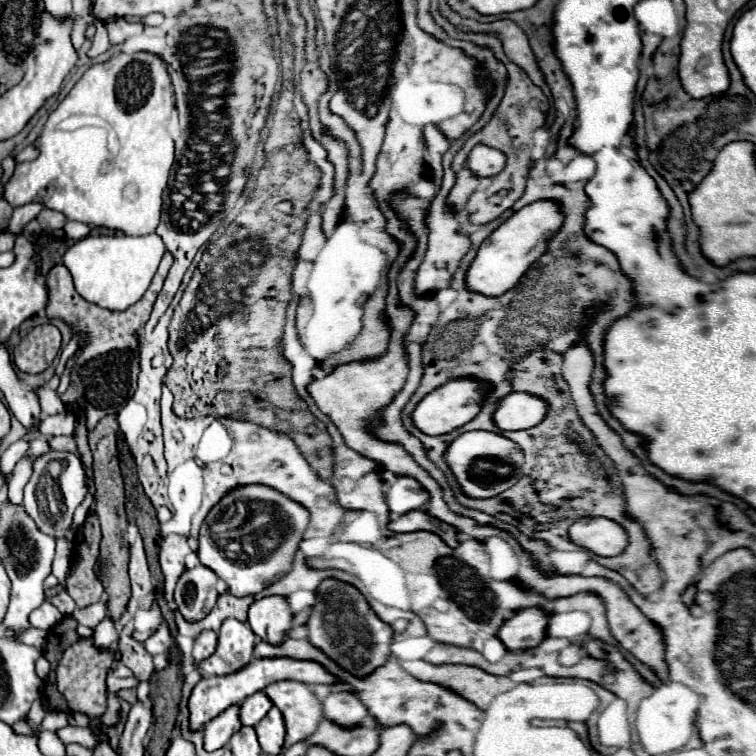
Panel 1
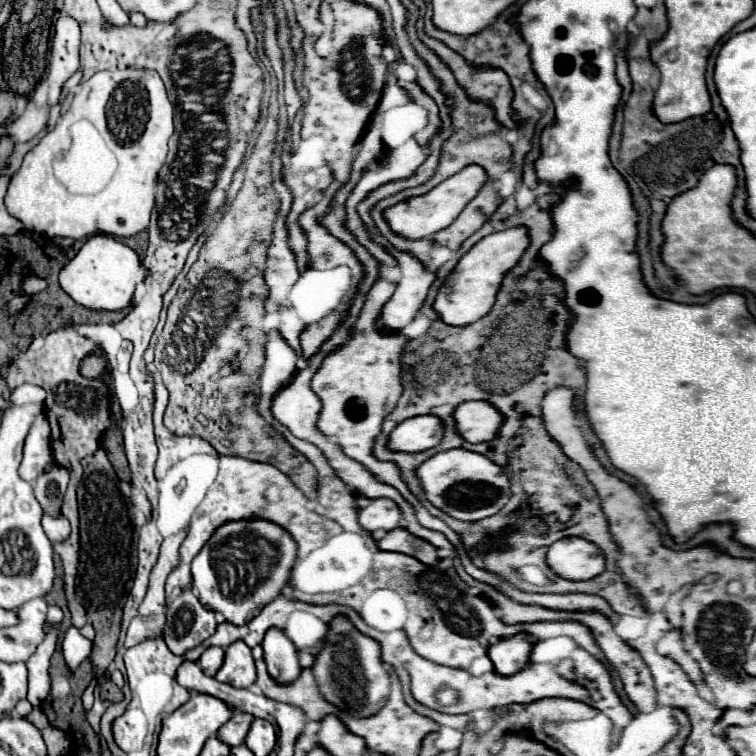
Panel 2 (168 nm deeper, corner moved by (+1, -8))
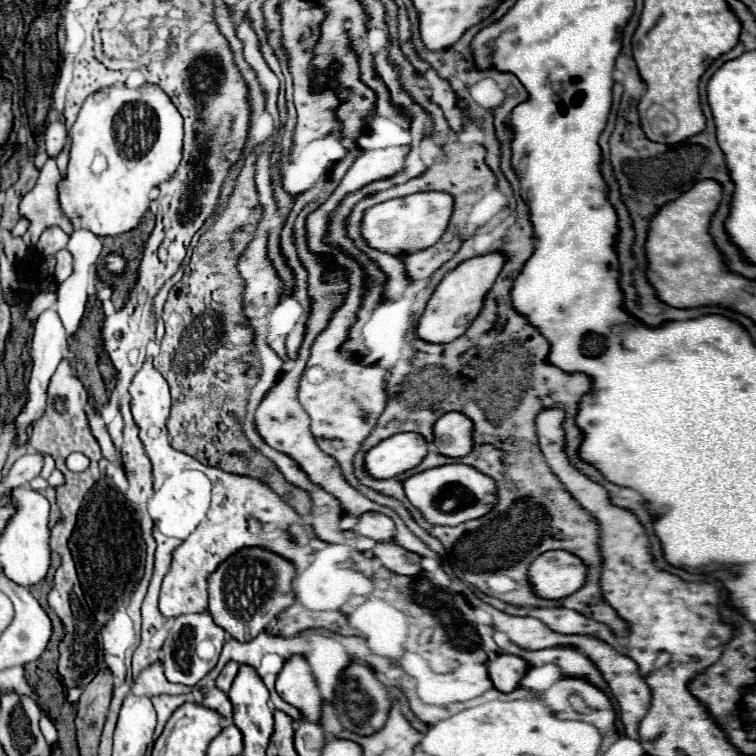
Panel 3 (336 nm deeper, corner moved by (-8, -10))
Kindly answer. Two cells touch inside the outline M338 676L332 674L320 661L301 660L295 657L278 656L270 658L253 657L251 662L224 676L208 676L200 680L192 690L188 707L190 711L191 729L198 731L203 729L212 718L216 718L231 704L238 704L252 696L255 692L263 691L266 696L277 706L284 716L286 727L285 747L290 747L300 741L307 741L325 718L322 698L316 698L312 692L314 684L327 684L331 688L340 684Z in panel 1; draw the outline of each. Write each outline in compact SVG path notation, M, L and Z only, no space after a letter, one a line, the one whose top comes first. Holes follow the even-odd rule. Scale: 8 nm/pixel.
M278 656L276 658L253 657L251 662L239 668L236 672L224 676L204 674L204 678L194 686L188 702L191 729L194 731L203 729L207 722L212 718L216 718L231 704L241 703L248 696L263 691L270 684L281 682L281 680L296 680L312 687L316 687L314 684L327 684L326 687L328 688L341 683L338 676L332 674L325 666L320 664L320 661L301 660L289 656Z
M281 680L263 690L284 716L286 748L307 741L325 718L322 698L318 700L312 690L296 680Z

